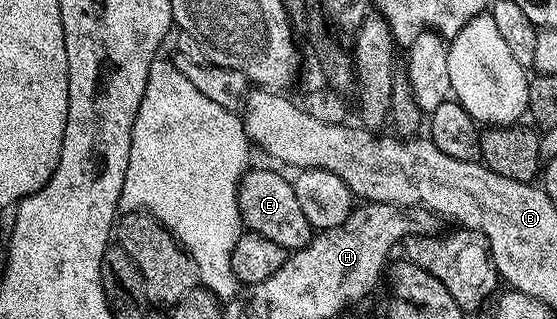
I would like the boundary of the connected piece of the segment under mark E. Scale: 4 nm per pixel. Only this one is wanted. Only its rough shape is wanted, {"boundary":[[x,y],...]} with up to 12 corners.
{"boundary":[[249,167],[237,182],[248,232],[287,251],[311,226],[290,178]]}

